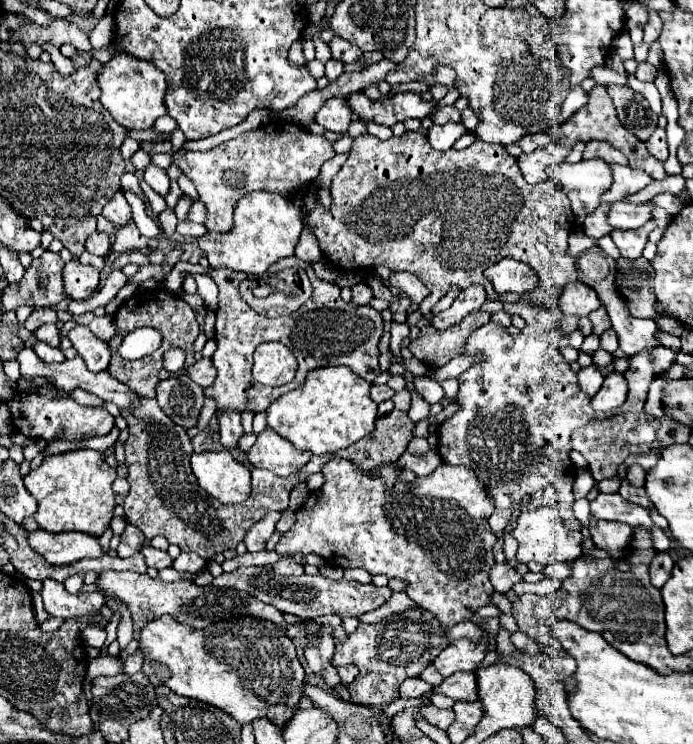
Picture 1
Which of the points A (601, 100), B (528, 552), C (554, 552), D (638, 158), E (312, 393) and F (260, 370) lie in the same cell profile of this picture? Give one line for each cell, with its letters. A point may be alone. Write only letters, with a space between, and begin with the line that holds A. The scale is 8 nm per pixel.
A D
B C
E
F

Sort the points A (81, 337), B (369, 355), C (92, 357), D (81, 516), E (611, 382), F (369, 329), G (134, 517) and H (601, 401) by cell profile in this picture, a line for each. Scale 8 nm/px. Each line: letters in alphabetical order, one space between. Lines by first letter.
A C
B F
D
E H
G

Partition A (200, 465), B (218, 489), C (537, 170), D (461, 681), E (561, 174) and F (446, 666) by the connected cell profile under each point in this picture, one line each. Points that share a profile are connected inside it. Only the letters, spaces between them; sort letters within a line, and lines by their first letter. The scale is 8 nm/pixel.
A B
C
D
E
F

